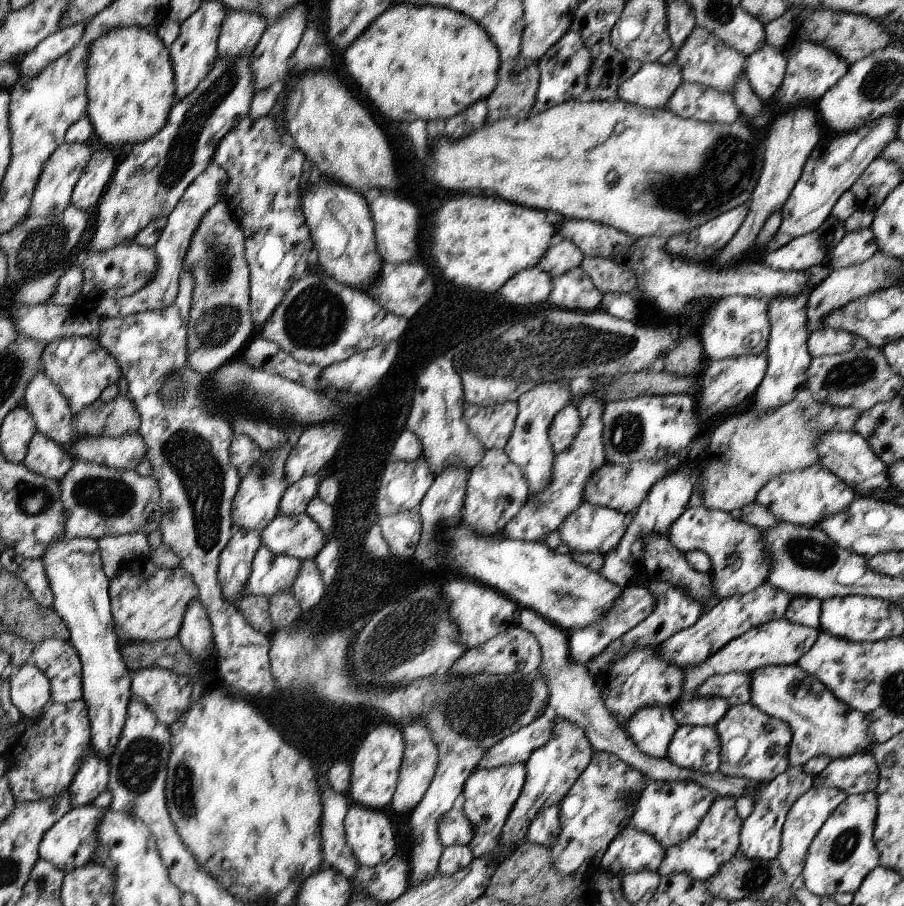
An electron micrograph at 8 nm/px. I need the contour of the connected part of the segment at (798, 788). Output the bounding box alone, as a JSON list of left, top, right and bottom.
[740,765,814,860]

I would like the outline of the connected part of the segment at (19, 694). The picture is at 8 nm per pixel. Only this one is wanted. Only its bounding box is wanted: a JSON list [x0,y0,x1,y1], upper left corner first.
[10,664,52,719]

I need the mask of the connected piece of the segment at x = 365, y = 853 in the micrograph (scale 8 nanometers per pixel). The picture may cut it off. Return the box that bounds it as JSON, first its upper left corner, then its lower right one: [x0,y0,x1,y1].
[343,805,399,867]

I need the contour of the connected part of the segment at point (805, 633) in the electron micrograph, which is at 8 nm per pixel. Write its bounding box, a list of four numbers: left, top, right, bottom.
[677,618,820,703]

